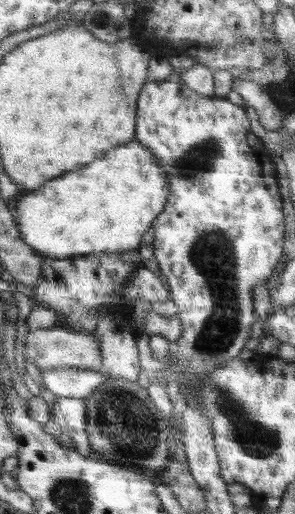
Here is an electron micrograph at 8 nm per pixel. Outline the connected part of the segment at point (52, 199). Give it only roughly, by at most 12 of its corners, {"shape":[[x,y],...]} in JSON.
{"shape":[[139,138],[17,202],[49,258],[135,254],[171,174]]}

